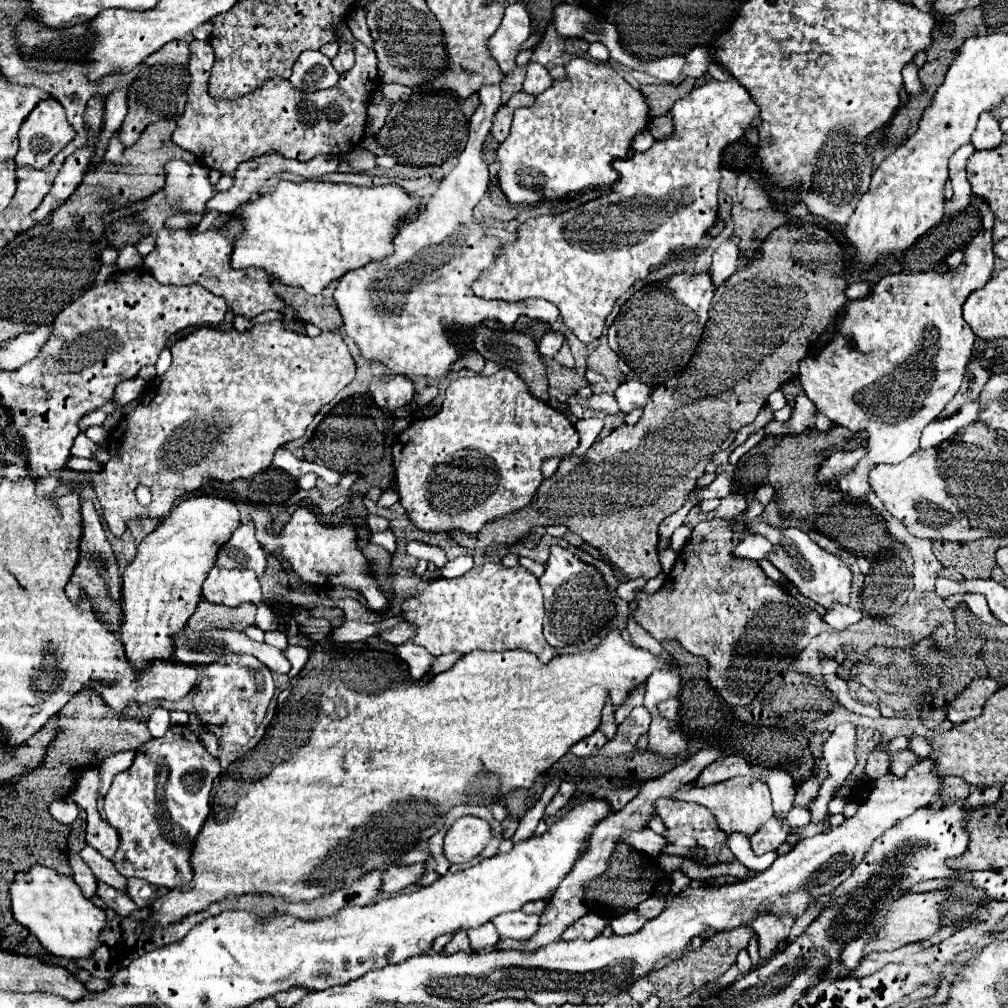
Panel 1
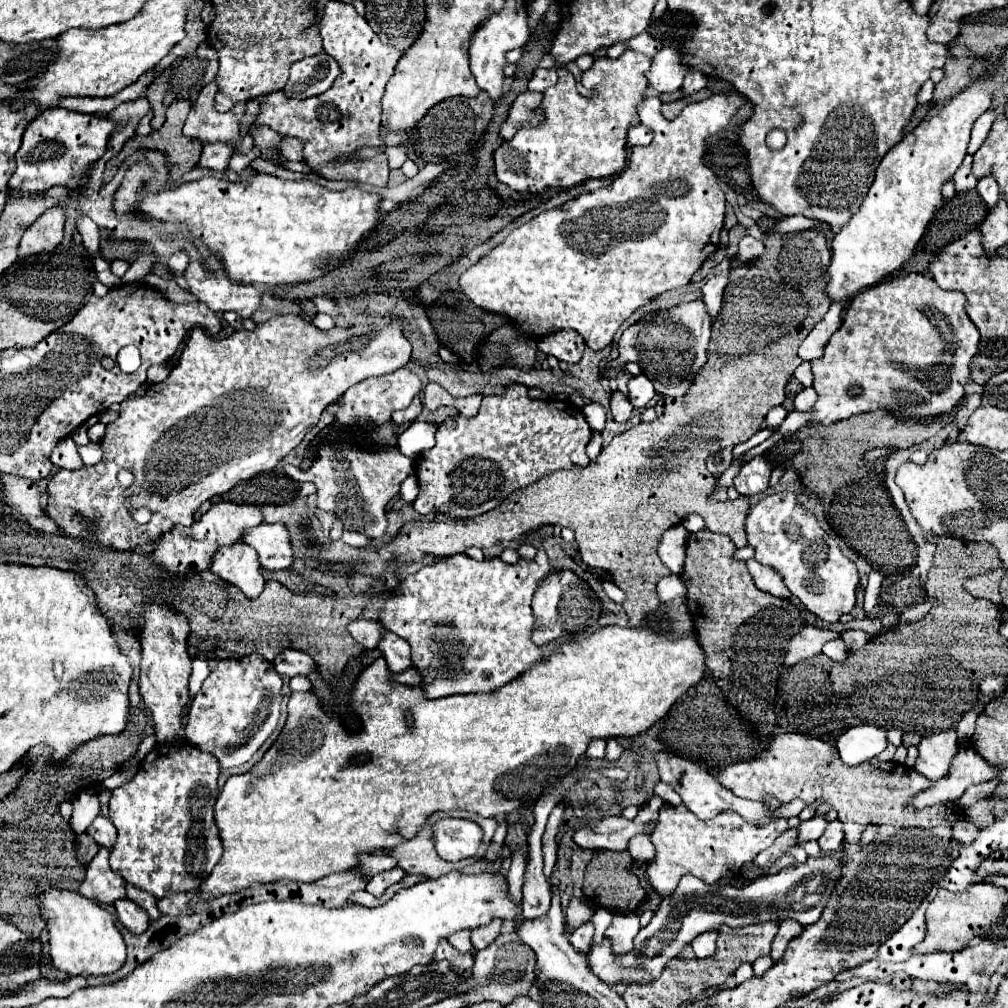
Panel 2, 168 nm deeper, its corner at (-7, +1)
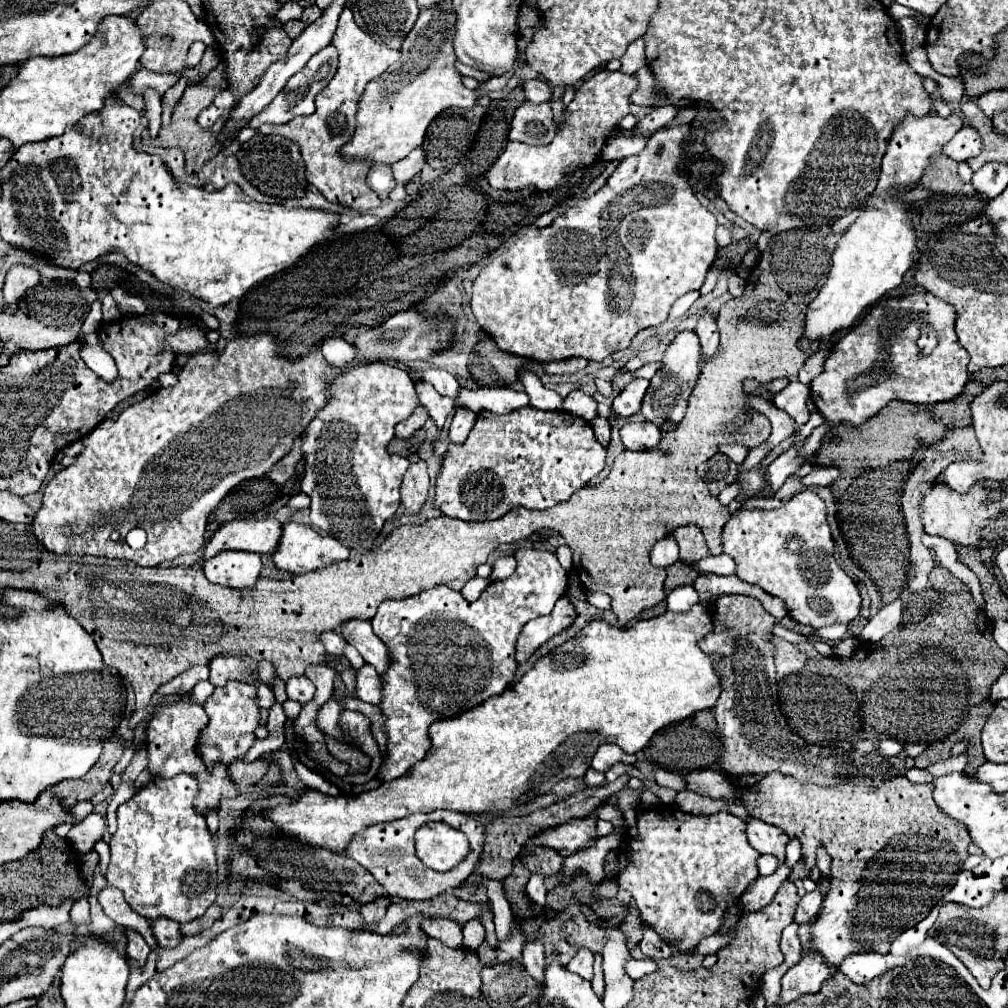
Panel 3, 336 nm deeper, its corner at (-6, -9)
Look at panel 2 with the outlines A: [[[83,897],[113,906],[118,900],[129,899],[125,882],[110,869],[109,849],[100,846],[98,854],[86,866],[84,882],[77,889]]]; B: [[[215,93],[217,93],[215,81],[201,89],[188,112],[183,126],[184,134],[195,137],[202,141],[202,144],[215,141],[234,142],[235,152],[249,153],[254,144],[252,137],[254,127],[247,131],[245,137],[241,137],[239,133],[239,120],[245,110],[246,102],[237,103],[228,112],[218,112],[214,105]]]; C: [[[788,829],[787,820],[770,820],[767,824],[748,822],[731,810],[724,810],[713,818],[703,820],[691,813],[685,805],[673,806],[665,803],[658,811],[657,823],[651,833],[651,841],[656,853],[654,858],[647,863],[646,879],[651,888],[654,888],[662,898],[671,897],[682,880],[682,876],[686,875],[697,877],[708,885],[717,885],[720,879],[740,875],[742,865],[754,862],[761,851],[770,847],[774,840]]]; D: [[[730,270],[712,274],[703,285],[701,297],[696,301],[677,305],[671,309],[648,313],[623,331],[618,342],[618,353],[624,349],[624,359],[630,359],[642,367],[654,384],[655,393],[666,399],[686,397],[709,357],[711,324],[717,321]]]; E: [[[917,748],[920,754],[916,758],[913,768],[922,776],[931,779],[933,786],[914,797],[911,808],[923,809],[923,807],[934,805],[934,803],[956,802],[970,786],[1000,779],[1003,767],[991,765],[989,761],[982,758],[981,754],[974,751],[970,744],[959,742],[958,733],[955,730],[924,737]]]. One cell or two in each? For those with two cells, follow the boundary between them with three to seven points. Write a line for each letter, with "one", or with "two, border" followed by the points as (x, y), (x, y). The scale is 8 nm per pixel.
A: one
B: one
C: one
D: two, border (700, 297), (705, 313), (712, 322)
E: two, border (962, 743), (950, 763), (948, 773), (943, 778), (932, 781)

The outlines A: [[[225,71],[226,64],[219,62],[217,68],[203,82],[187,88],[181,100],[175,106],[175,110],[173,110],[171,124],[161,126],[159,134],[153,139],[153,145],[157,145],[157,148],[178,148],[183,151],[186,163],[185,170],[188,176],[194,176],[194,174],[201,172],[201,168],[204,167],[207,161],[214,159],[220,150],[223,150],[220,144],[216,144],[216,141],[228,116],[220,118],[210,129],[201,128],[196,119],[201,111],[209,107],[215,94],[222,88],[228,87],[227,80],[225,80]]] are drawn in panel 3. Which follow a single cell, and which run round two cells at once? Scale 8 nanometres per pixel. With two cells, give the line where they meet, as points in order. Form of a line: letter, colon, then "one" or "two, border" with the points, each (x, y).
A: one

